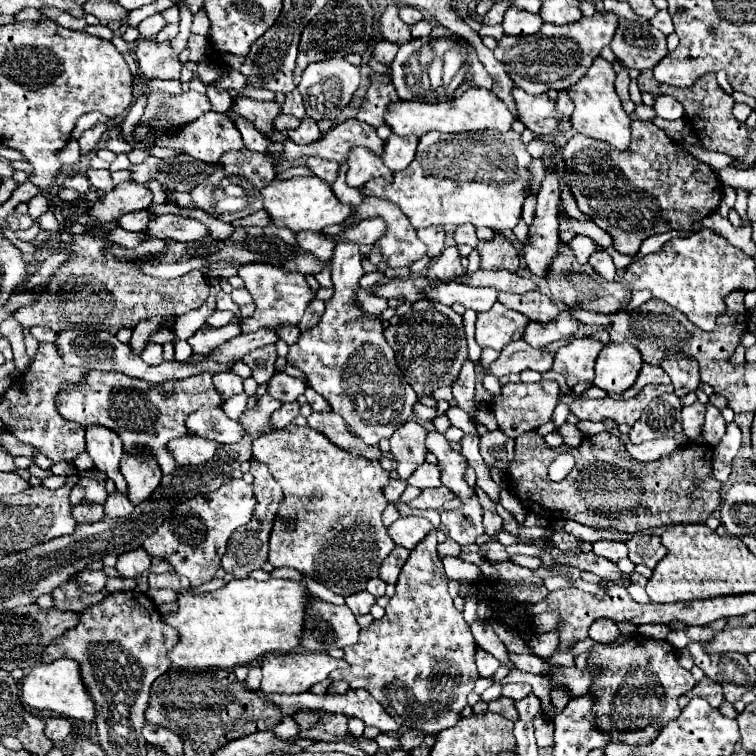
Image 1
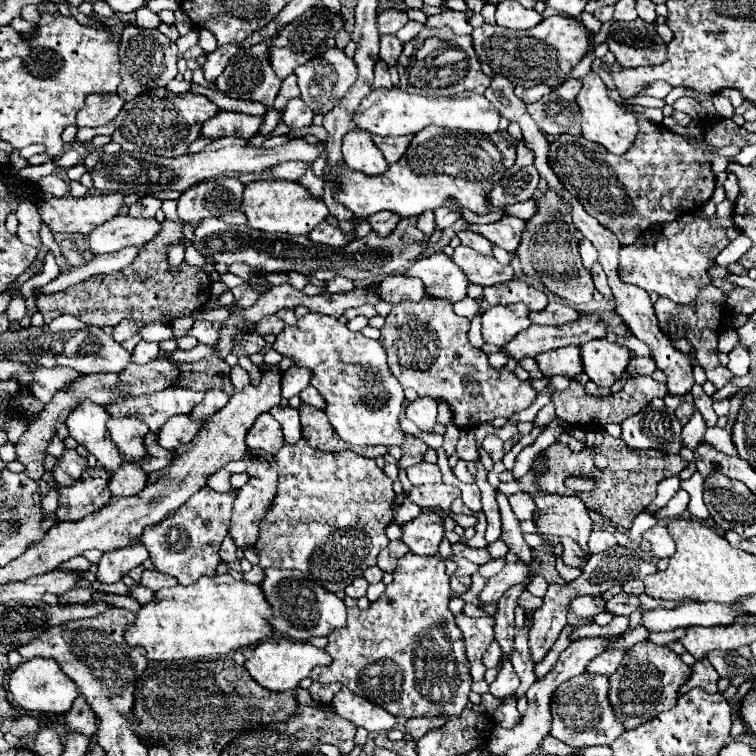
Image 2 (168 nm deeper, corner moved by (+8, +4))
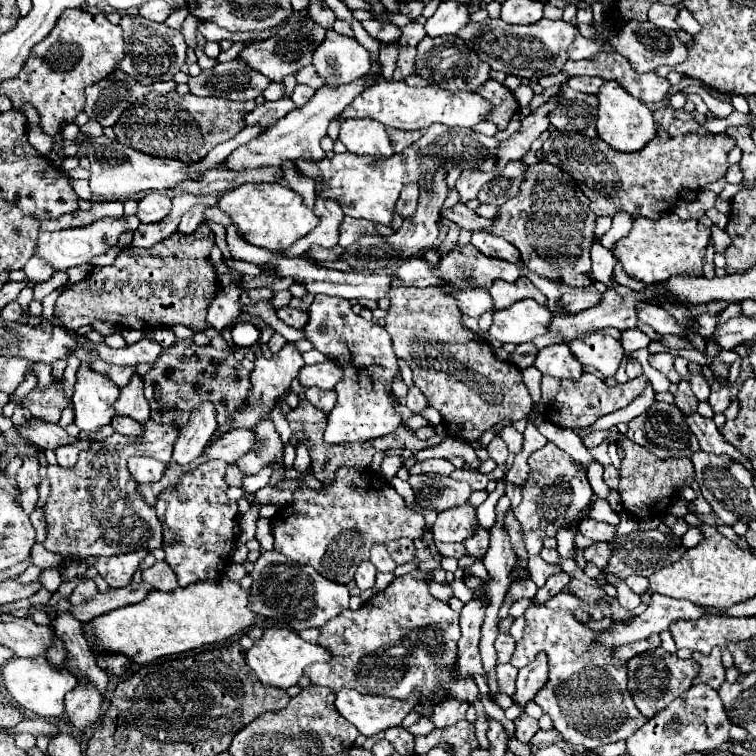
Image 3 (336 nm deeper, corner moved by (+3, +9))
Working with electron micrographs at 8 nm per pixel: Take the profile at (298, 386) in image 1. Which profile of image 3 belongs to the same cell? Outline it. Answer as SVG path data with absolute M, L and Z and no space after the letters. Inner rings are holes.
M327 359L319 365L305 365L299 373L299 381L303 387L319 387L319 389L333 389L341 381L341 367Z

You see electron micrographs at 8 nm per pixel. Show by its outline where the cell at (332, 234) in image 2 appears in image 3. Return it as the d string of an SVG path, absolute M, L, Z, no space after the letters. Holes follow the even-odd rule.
M345 217L339 233L341 233L341 235L339 235L339 245L341 245L341 247L349 247L349 245L353 245L353 243L355 243L359 237L363 237L363 235L377 235L377 229L375 229L375 225L369 223L369 221Z

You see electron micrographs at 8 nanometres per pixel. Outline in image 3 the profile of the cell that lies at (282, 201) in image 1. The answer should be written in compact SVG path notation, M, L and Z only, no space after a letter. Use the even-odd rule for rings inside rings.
M245 183L243 187L221 195L217 207L231 217L231 223L247 243L273 251L289 249L319 223L317 215L303 205L301 197L279 183Z

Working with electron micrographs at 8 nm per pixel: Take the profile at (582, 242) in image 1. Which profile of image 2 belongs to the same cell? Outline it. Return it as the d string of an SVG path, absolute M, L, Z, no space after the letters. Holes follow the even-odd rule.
M580 240L580 244L578 244L578 250L580 250L580 258L582 258L582 262L584 262L584 266L590 270L590 266L592 266L592 262L596 262L598 260L598 252L596 252L596 248L592 246L592 242L590 240Z

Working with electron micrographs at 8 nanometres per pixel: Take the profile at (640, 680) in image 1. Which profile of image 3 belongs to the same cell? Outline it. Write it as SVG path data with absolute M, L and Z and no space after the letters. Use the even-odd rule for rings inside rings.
M663 647L645 651L637 657L633 657L631 661L627 661L627 665L629 665L629 693L633 695L633 701L639 707L639 711L647 717L653 717L657 711L661 711L673 699L677 699L681 693L685 693L693 685L693 679L699 673L697 661L679 659L677 655L667 653Z

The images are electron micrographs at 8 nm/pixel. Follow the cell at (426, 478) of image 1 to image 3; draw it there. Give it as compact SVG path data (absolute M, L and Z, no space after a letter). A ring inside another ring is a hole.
M427 459L409 467L409 473L437 473L437 475L451 475L455 465L447 459Z

